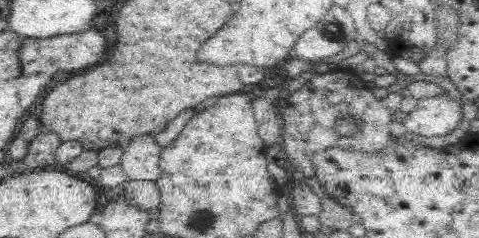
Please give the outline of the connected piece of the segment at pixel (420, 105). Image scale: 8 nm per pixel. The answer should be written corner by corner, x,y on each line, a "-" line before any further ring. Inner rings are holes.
448,93
435,97
423,97
417,101
414,111
402,121
411,134
427,137
443,137
455,131
463,119
463,104

